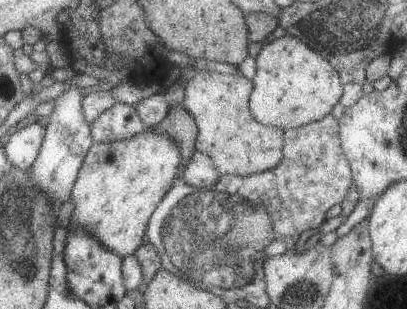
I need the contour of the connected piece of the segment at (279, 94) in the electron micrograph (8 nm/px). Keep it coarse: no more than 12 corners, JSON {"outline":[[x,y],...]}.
{"outline":[[306,41],[265,42],[251,111],[283,131],[321,121],[344,96]]}

